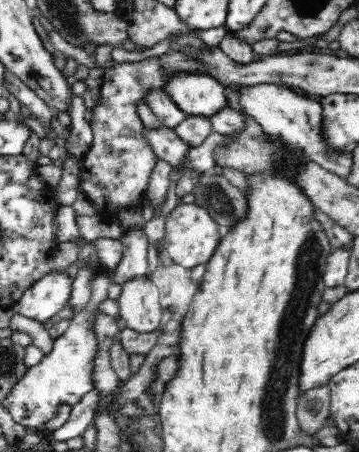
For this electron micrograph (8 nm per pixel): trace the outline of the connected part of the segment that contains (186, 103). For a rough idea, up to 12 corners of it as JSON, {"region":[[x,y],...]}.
{"region":[[180,74],[168,94],[189,116],[230,108],[212,76]]}

